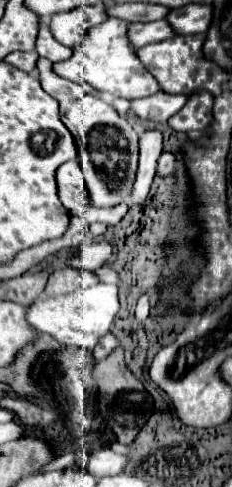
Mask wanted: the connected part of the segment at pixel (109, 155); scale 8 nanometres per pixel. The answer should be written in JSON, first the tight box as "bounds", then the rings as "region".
{"bounds":[39,58,139,206],"region":[[[39,58],[39,80],[47,94],[55,96],[61,104],[61,122],[71,130],[75,142],[79,146],[79,160],[83,168],[83,182],[91,196],[91,206],[117,206],[127,202],[133,190],[135,174],[137,174],[137,158],[139,144],[133,126],[123,120],[115,108],[101,98],[87,94],[79,82],[71,82],[53,72],[53,64],[49,60]]]}

